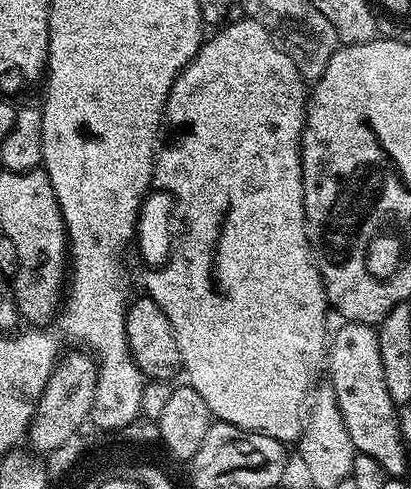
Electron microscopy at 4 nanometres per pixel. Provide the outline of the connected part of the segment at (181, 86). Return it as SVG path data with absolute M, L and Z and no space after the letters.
M240 19L236 24L228 23L220 27L216 31L220 32L212 40L210 37L204 43L197 55L191 59L191 63L179 73L167 99L167 105L171 107L172 120L183 124L189 129L189 133L180 140L180 144L175 145L175 148L163 153L162 160L155 167L155 173L158 175L159 184L171 189L175 192L175 196L179 196L179 204L183 204L183 212L187 212L189 234L187 240L183 240L183 252L175 256L175 264L171 264L171 268L166 268L164 272L155 272L145 292L153 302L157 302L157 306L161 306L165 318L169 318L169 326L175 329L177 350L181 354L183 363L182 371L185 376L187 372L186 383L193 390L197 390L201 398L205 398L205 406L209 406L212 417L216 421L232 424L241 430L265 434L287 446L290 445L290 440L291 443L298 441L303 434L305 405L316 387L315 379L318 378L319 371L321 373L324 371L325 353L329 347L327 291L307 237L307 219L303 201L301 150L303 149L303 122L307 119L309 96L297 68L286 53L274 44L274 38L266 25L253 19Z

